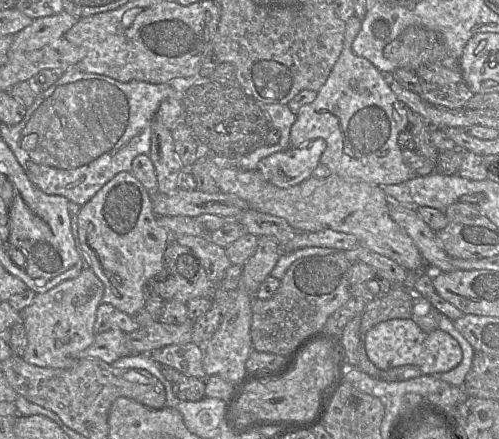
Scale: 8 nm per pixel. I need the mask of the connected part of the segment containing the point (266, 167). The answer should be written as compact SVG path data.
M312 140L300 148L288 148L261 159L256 169L276 187L293 187L313 176L325 149L325 140Z

